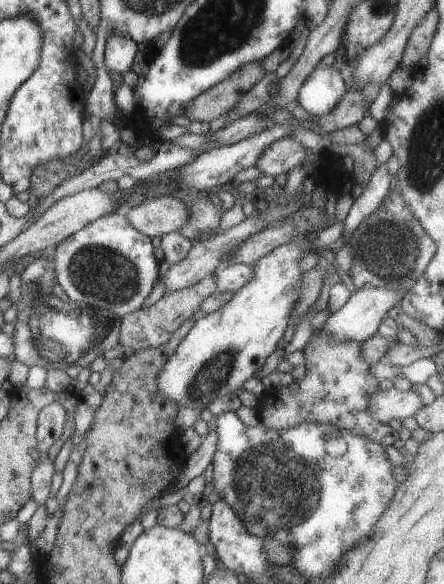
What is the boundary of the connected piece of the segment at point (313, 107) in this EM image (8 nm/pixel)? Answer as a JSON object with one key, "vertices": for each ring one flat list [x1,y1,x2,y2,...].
{"vertices":[[316,65,299,88,296,104,309,116,322,117,335,106,346,88,332,66]]}

